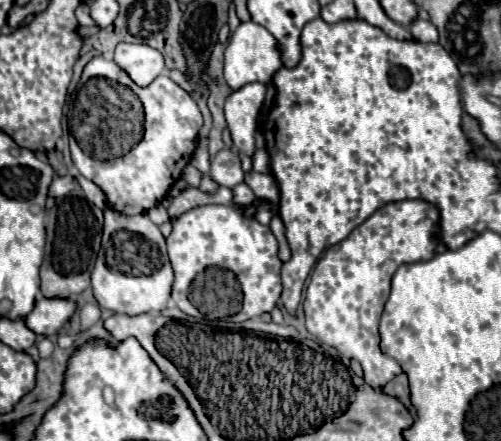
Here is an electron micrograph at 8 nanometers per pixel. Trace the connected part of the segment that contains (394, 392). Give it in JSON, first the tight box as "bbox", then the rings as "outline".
{"bbox":[383,374,415,414],"outline":[[[399,374],[397,378],[393,378],[393,380],[383,388],[383,392],[385,392],[387,396],[397,398],[411,414],[415,414],[415,408],[413,408],[411,402],[409,402],[409,386],[407,386],[407,376],[405,376],[405,374]]]}

